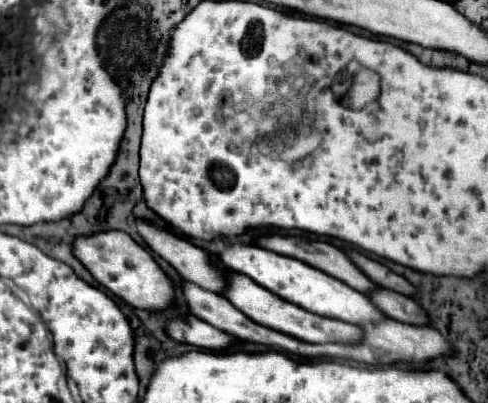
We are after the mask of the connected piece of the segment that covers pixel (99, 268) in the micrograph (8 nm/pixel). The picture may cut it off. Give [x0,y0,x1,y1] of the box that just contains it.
[75,230,175,312]

